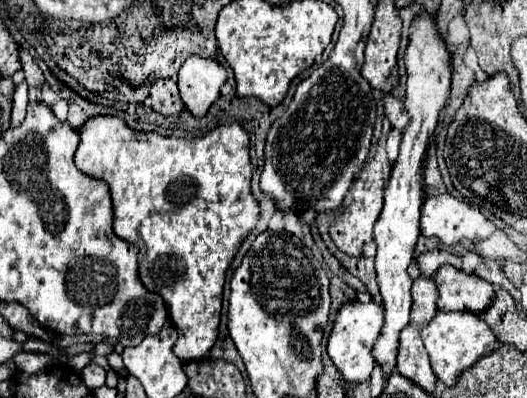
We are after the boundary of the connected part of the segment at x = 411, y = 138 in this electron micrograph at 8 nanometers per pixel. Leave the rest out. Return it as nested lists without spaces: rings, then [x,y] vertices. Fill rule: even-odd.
[[[417,17],[413,21],[413,37],[405,53],[405,65],[407,65],[407,97],[405,107],[411,117],[397,163],[391,171],[387,189],[385,189],[385,205],[379,221],[375,223],[375,243],[377,243],[377,257],[375,257],[375,269],[377,269],[377,285],[383,297],[383,309],[385,309],[385,323],[381,329],[381,335],[377,339],[377,345],[373,347],[373,357],[377,365],[383,369],[385,381],[391,377],[395,365],[397,365],[397,349],[399,349],[399,333],[409,325],[409,313],[411,313],[411,285],[413,279],[407,273],[407,267],[413,261],[413,249],[421,235],[419,231],[419,217],[421,217],[421,205],[425,193],[421,193],[421,177],[425,171],[425,155],[429,139],[437,127],[439,113],[445,107],[445,101],[451,93],[451,55],[447,53],[445,39],[437,33],[437,23],[431,17]]]

